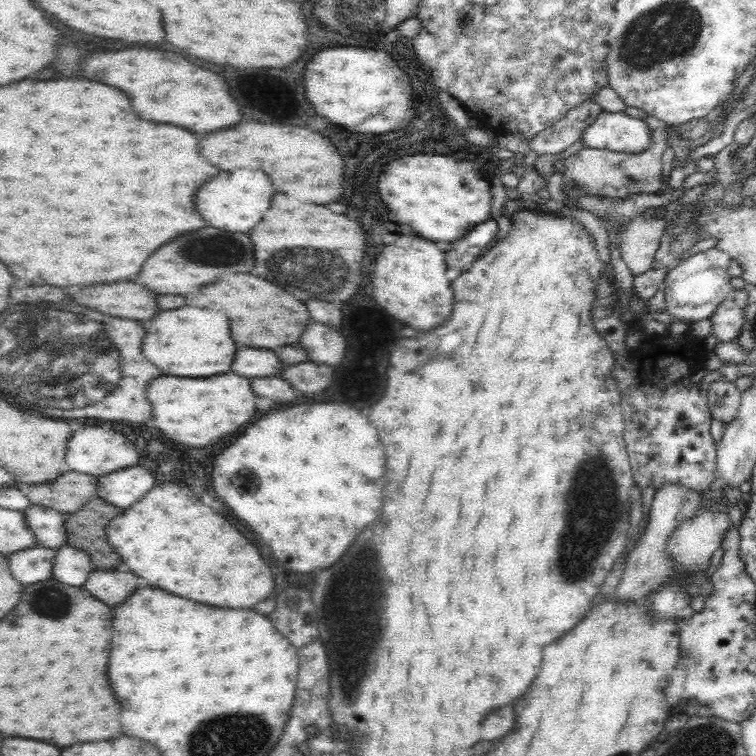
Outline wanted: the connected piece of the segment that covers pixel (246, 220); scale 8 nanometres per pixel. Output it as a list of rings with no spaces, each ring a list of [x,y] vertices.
[[[232,170],[218,172],[210,182],[200,186],[194,194],[194,208],[206,226],[220,228],[226,232],[246,232],[250,226],[258,224],[266,206],[270,204],[272,188],[262,172],[252,170]]]

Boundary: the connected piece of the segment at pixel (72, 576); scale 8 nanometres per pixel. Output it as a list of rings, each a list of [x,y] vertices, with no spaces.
[[[64,544],[55,550],[51,562],[51,578],[66,586],[80,587],[87,574],[95,570],[90,555],[82,549]]]

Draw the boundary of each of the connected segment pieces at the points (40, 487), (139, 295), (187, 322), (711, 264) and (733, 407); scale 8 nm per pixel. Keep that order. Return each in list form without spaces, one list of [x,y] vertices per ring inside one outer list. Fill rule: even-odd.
[[[65,469],[56,478],[24,489],[30,505],[42,505],[62,514],[73,513],[95,496],[97,477]]]
[[[112,282],[98,286],[84,286],[80,290],[82,306],[114,318],[130,318],[130,320],[150,320],[158,310],[154,302],[156,296],[146,292],[140,284],[132,282]]]
[[[182,306],[178,310],[158,312],[152,318],[150,328],[142,338],[141,353],[162,374],[182,378],[204,378],[230,370],[234,342],[230,340],[230,330],[224,314]]]
[[[715,246],[696,252],[680,262],[666,274],[662,282],[665,286],[667,313],[672,315],[676,322],[684,322],[687,325],[707,319],[714,309],[726,300],[726,296],[733,291],[730,286],[731,278],[727,273],[727,264],[730,259],[727,252]]]
[[[720,378],[711,383],[706,393],[712,419],[726,423],[734,420],[742,402],[743,391],[738,390],[734,383]]]

